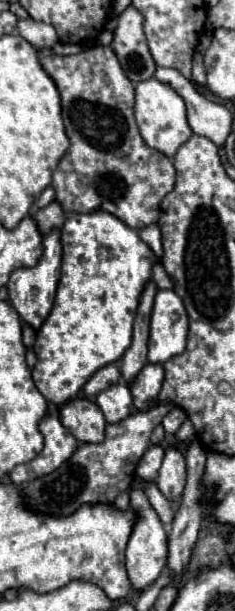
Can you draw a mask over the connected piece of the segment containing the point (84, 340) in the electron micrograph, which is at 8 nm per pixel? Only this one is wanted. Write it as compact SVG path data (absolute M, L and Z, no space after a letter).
M103 210L89 214L71 214L63 224L61 242L63 242L63 268L55 304L49 316L45 318L43 326L39 328L33 346L39 358L33 368L35 386L53 404L65 404L67 400L75 398L81 392L83 384L99 368L117 362L131 346L133 320L137 314L139 298L145 286L153 280L151 278L153 264L159 262L153 250L139 238L137 230L129 228L117 216Z

